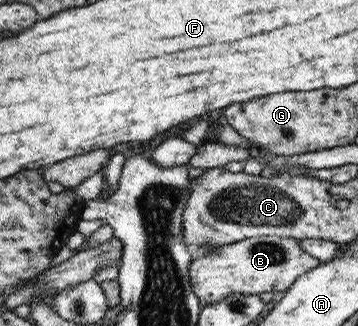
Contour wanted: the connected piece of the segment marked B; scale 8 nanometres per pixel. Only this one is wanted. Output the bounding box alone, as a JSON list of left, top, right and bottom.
[190,238,320,307]

